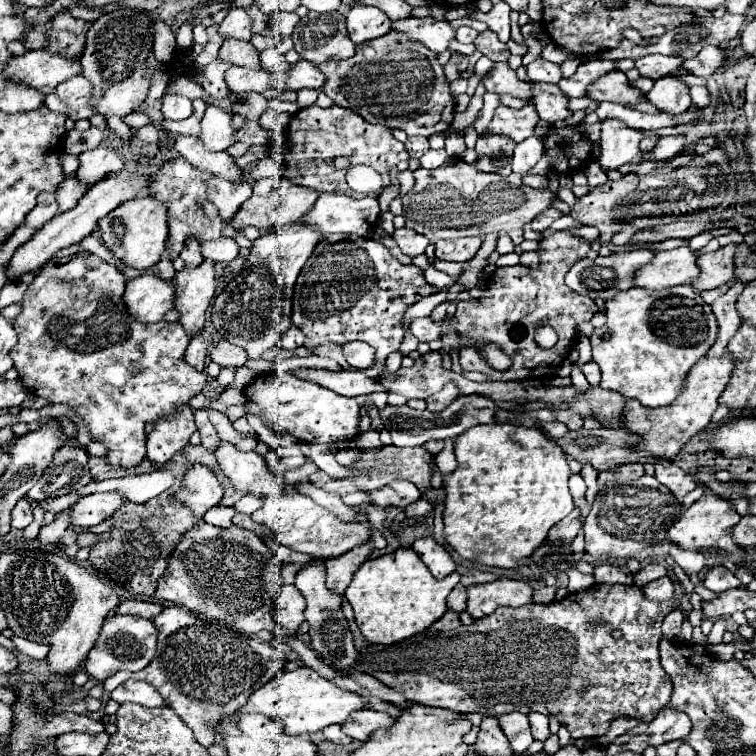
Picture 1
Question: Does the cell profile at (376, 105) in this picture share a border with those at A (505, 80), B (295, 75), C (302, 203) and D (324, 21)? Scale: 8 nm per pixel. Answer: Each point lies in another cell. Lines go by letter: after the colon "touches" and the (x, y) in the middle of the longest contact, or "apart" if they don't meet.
A: apart
B: touches (323, 76)
C: apart
D: touches (333, 61)

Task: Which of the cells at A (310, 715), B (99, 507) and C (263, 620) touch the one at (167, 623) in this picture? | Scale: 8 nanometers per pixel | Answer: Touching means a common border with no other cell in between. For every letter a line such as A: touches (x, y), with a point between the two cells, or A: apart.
A: touches (259, 688)
B: apart
C: touches (213, 620)

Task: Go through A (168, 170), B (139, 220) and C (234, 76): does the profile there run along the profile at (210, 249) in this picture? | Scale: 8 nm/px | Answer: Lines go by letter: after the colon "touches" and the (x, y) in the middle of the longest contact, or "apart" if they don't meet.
A: touches (211, 240)
B: apart
C: apart

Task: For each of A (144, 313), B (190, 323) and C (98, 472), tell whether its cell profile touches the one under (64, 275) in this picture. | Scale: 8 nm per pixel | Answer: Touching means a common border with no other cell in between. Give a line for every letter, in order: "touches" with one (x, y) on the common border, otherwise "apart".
A: touches (130, 313)
B: touches (183, 329)
C: touches (115, 466)

